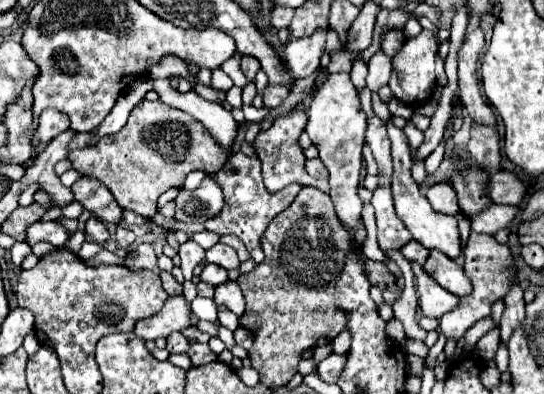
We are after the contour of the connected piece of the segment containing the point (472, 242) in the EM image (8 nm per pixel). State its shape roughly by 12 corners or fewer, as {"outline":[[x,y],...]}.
{"outline":[[471,232],[465,274],[473,284],[455,310],[441,334],[463,338],[491,316],[515,276],[507,244]]}

